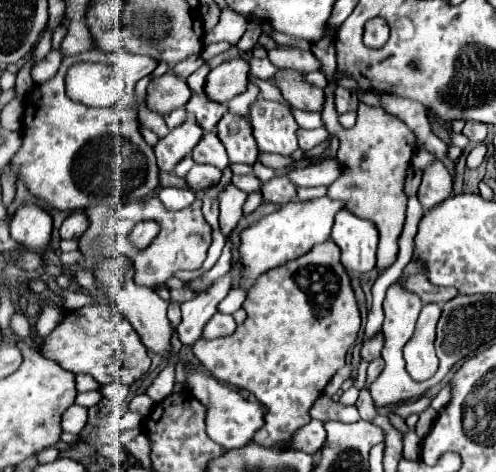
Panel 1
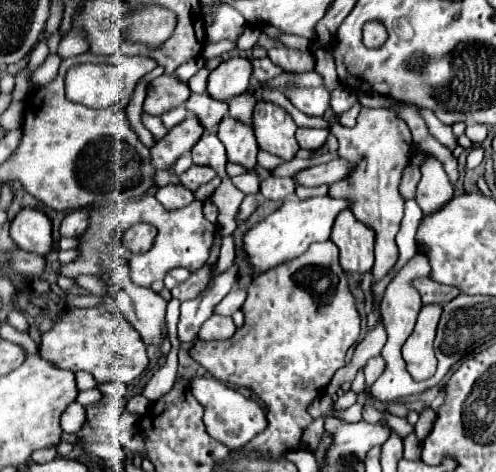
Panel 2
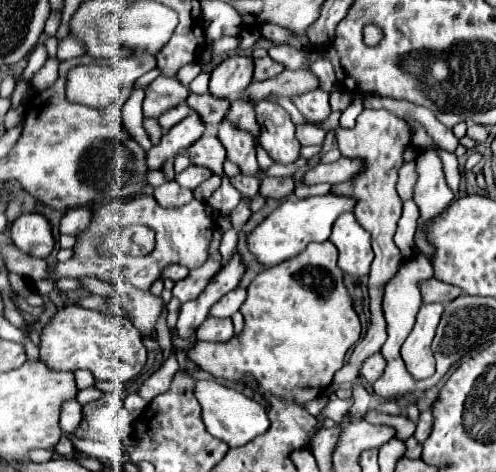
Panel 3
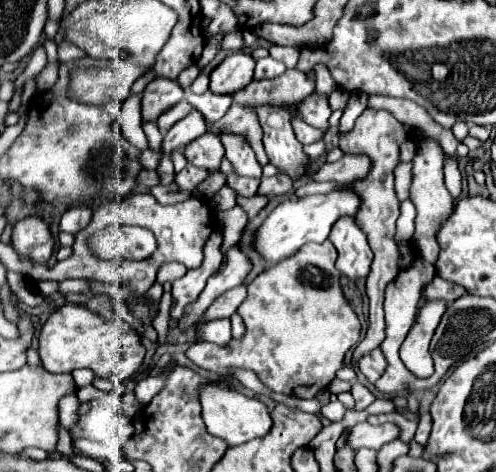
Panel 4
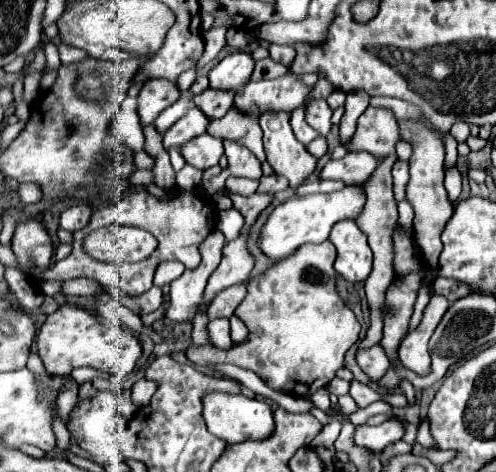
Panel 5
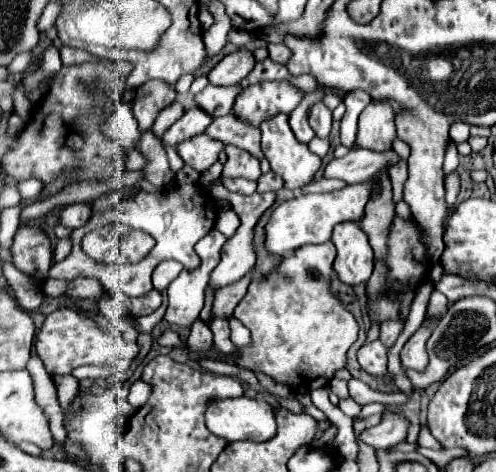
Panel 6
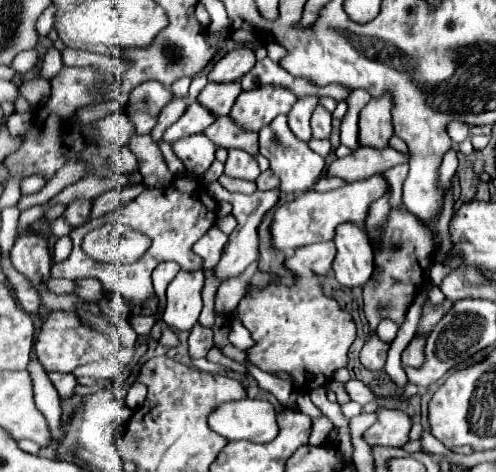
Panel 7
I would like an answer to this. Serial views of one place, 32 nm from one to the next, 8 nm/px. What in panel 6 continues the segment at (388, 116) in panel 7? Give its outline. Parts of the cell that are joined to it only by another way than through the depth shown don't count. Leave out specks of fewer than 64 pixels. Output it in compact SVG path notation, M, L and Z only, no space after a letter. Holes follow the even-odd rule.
M370 104L364 108L358 120L358 134L354 148L368 148L372 152L386 152L392 150L392 142L396 140L396 126L394 126L394 112L388 104Z

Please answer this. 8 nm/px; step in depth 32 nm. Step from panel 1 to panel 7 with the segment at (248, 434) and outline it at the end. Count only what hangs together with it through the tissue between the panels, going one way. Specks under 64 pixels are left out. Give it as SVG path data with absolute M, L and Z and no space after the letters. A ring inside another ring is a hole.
M242 398L212 410L208 426L224 436L226 440L250 440L250 442L272 442L278 434L276 412L268 400Z

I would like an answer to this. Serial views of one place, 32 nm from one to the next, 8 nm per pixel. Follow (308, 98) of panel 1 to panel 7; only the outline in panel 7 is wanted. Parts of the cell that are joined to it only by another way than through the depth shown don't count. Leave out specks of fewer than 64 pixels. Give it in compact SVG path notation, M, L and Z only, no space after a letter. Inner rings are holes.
M318 104L316 110L312 112L312 118L310 118L312 136L314 138L328 138L330 136L330 122L332 122L332 114L324 106Z

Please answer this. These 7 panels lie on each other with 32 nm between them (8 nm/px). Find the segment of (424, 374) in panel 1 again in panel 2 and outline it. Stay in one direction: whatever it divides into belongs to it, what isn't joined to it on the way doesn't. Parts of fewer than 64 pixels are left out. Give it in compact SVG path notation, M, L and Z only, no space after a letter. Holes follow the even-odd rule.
M426 304L418 314L416 328L402 348L406 369L414 379L428 379L437 369L437 359L433 349L436 326L442 314L440 304Z

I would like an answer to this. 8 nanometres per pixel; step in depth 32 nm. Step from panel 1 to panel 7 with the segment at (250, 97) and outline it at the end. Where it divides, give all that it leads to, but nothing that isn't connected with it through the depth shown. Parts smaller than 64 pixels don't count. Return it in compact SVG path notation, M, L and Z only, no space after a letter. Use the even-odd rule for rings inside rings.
M218 116L216 122L204 130L204 134L217 146L246 150L252 156L258 154L258 132L248 132L238 124L232 124L228 116Z

